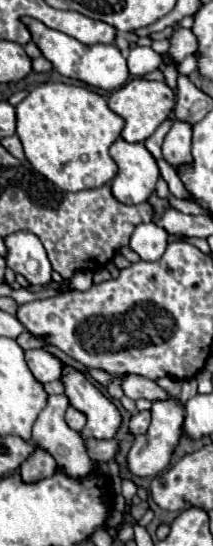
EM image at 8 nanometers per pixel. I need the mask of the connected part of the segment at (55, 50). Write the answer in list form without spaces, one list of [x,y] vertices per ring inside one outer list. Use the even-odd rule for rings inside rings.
[[[25,17],[25,19],[21,19],[21,23],[29,29],[31,41],[39,47],[43,57],[47,61],[51,61],[53,67],[61,75],[77,79],[77,81],[87,83],[87,85],[97,87],[97,89],[105,89],[105,91],[115,91],[115,89],[119,89],[127,83],[127,79],[129,79],[127,61],[115,45],[83,45],[77,39],[73,39],[73,37],[61,33],[61,31],[45,27],[37,19],[27,19]]]

